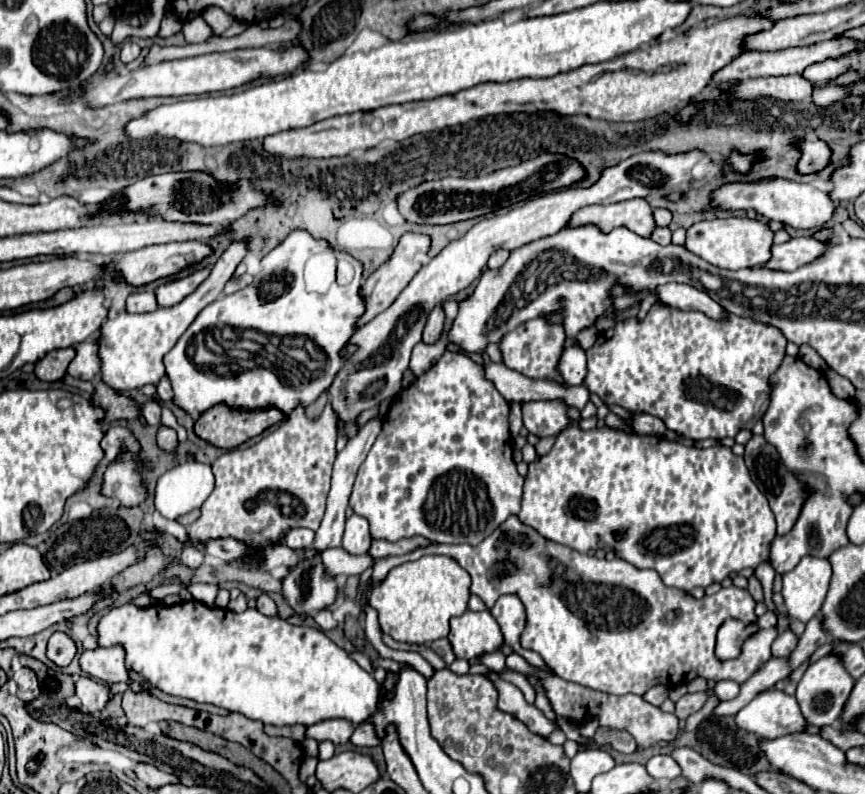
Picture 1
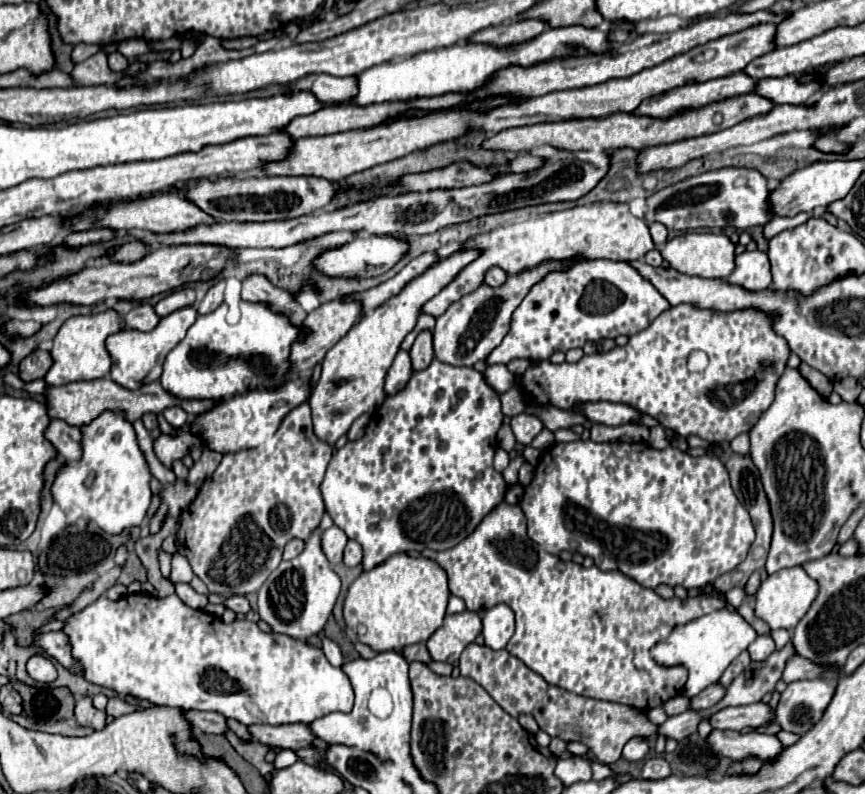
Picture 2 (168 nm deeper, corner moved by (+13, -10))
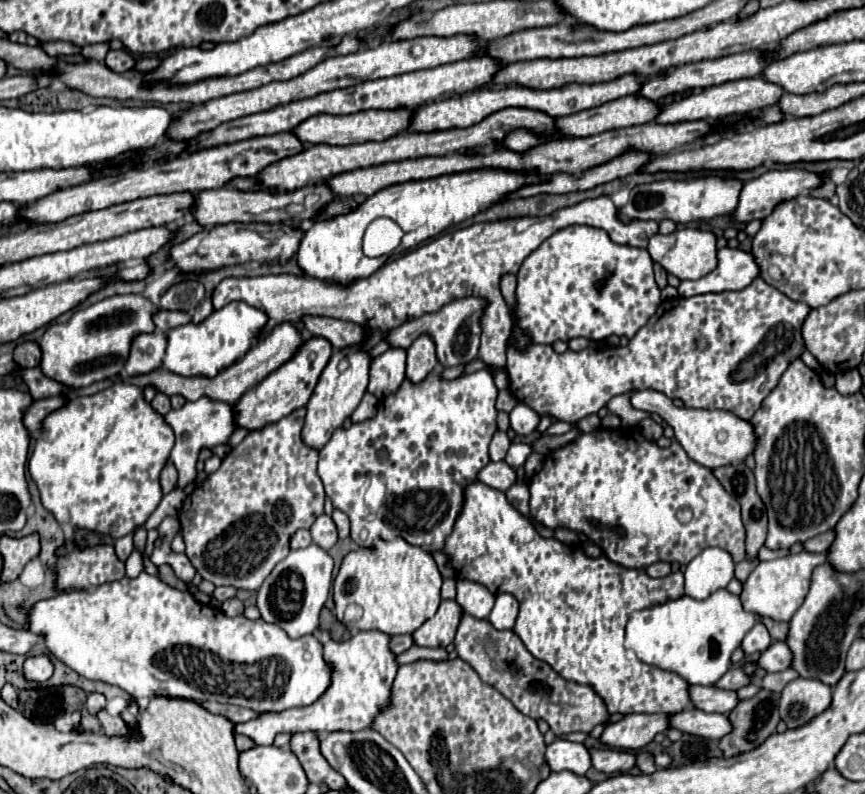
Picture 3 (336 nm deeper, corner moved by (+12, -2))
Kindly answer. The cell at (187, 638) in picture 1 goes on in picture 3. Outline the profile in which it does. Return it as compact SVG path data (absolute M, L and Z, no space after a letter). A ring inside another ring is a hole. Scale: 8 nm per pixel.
M141 572L137 578L121 578L121 580L115 580L109 584L101 584L93 592L77 590L77 592L59 594L57 598L41 600L31 610L29 628L35 634L43 634L51 654L55 658L59 658L63 664L67 664L69 668L73 668L77 674L81 674L89 680L101 680L101 682L119 686L125 692L129 692L135 700L145 700L151 696L181 696L181 698L191 698L191 700L217 700L223 704L237 704L243 708L251 708L255 712L283 712L287 708L311 706L331 686L331 664L327 664L327 660L323 660L323 644L315 636L289 638L277 624L267 624L261 618L249 620L245 616L235 616L235 618L223 616L223 612L219 608L205 606L205 604L197 602L189 592L171 588L165 582L161 582L157 576L151 576L147 572Z

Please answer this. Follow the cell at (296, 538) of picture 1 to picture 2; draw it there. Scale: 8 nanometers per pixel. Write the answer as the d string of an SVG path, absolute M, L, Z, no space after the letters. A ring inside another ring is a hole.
M290 540L284 548L284 560L292 560L296 558L300 552L304 550L304 542L302 540Z

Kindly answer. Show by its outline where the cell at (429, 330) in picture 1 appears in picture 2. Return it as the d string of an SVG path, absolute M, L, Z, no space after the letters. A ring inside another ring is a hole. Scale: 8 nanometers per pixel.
M422 330L414 342L414 346L410 348L410 358L412 358L412 368L414 370L424 370L430 366L432 358L434 358L434 350L432 350L432 332L430 330Z

